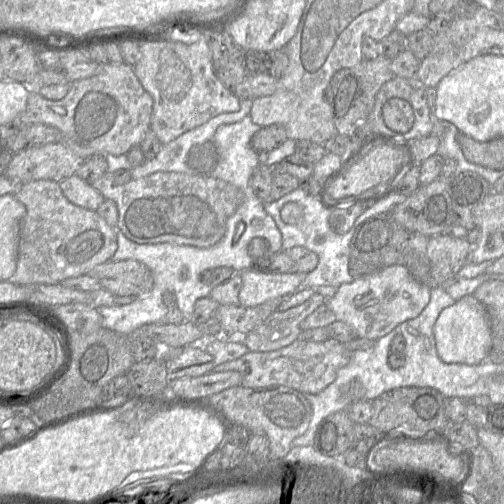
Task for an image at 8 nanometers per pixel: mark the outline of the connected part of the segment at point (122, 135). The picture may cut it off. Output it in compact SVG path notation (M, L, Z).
M108 62L100 64L97 73L91 77L70 83L67 95L61 100L43 98L37 90L31 90L25 110L18 116L22 125L46 124L59 129L64 137L77 144L94 149L97 153L121 155L135 145L139 145L151 129L153 99L143 88L135 75L134 67L125 63Z

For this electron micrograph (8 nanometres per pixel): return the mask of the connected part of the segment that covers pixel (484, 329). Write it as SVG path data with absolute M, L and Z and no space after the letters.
M465 295L444 308L433 327L436 350L445 363L476 365L488 358L492 346L492 332L484 305L473 295Z

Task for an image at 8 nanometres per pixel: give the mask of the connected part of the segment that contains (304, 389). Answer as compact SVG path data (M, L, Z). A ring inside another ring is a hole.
M333 338L323 342L297 339L288 346L269 352L248 351L238 359L213 367L211 372L237 371L241 374L243 387L268 389L290 387L303 394L317 394L330 385L341 368L348 364L351 351Z

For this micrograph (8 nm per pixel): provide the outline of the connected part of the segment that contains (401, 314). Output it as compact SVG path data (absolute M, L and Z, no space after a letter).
M393 265L341 284L325 304L336 319L351 326L358 337L376 341L399 324L418 316L430 300L430 291L431 287L416 280L407 268Z

